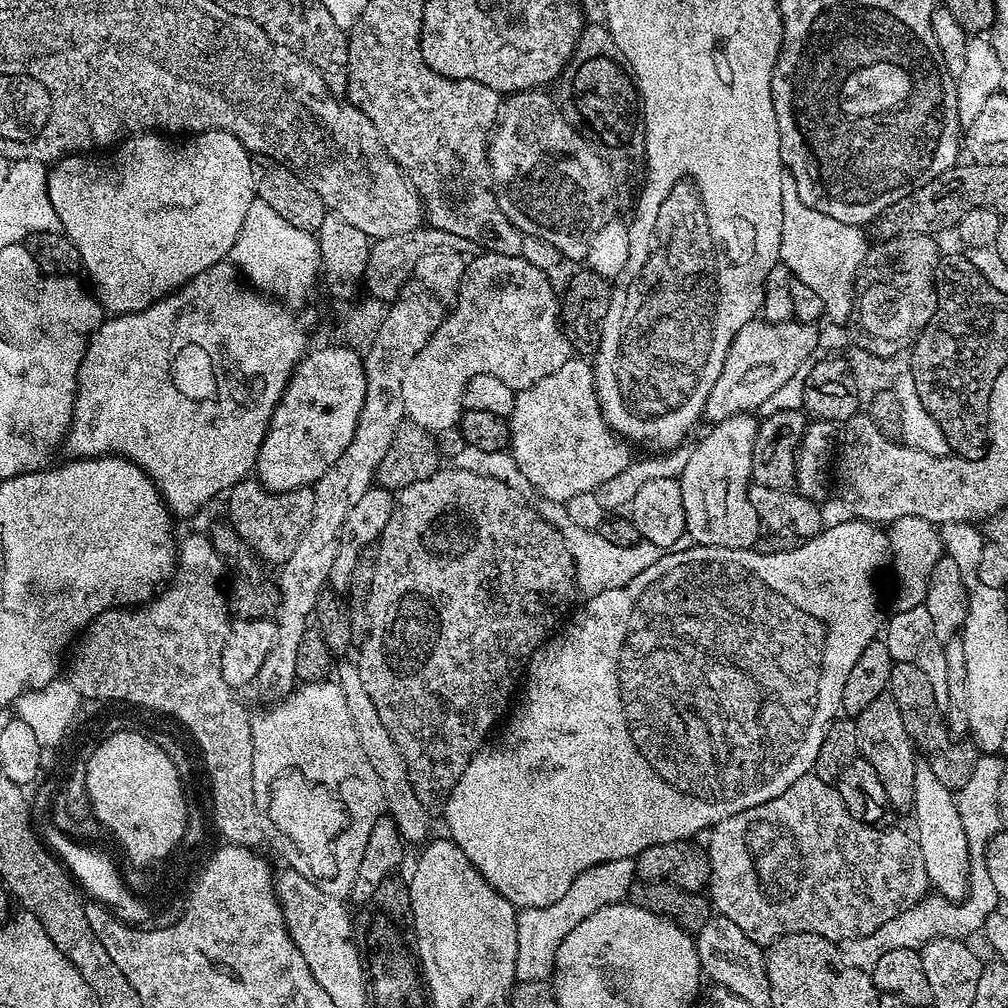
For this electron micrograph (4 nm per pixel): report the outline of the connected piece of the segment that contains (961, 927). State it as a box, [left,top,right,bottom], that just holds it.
[838,855,1001,974]

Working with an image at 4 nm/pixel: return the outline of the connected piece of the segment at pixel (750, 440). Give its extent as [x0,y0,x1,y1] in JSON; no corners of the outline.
[678,414,762,548]

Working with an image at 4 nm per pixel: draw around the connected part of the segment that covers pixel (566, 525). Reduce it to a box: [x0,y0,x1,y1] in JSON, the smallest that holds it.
[532,499,665,599]

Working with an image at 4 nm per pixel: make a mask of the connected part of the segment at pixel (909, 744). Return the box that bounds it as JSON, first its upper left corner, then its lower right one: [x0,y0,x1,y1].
[855,694,918,813]

